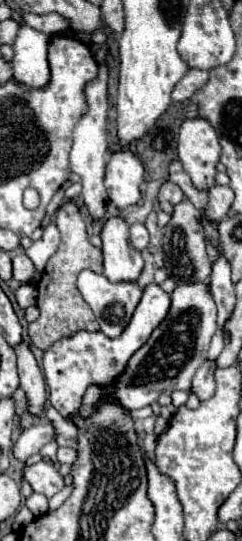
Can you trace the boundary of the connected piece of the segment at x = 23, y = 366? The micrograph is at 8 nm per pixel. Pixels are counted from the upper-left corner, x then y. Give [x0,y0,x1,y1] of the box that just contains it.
[16,343,48,417]

